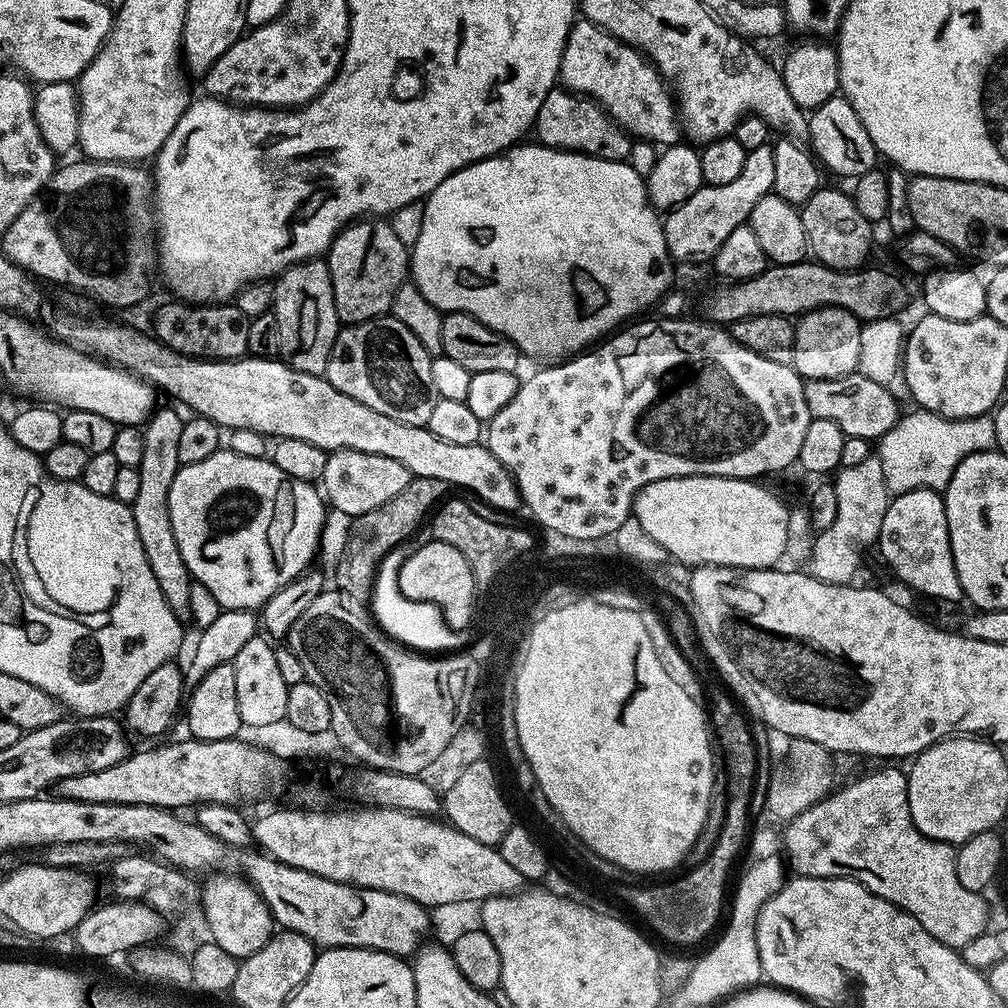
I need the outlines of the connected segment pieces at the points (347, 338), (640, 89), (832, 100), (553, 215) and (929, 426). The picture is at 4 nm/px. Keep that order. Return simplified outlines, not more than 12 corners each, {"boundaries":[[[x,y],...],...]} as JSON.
{"boundaries":[[[385,314],[337,331],[326,378],[423,428],[432,357]],[[583,18],[559,83],[629,136],[679,144],[673,93],[644,53]],[[843,95],[808,116],[825,169],[855,178],[877,167],[862,118]],[[521,142],[410,280],[560,362],[673,287],[645,177]],[[901,415],[880,437],[889,493],[947,488],[996,448],[991,415]]]}

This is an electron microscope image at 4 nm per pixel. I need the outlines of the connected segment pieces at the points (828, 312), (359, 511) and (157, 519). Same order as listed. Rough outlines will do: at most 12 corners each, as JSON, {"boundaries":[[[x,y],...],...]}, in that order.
{"boundaries":[[[841,308],[795,321],[804,380],[857,371],[861,321]],[[328,453],[319,483],[355,518],[390,502],[412,478],[394,458]],[[157,407],[142,428],[130,500],[146,562],[182,622],[194,581],[170,526],[184,421]]]}

